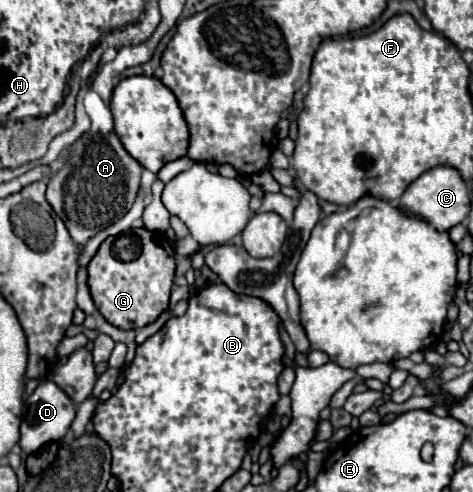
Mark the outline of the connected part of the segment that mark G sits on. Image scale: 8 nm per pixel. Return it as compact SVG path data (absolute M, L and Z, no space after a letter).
M134 229L128 235L118 235L118 237L106 237L100 245L100 249L96 251L96 255L92 257L92 261L88 263L88 287L90 287L90 295L94 299L96 309L100 311L100 315L120 327L120 329L142 329L150 323L154 323L166 309L168 309L168 301L170 301L170 289L172 289L172 281L174 281L174 271L176 271L176 263L174 263L174 249L172 249L172 241L168 237L164 237L162 233L152 233L148 229Z

